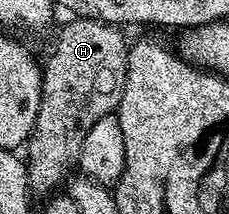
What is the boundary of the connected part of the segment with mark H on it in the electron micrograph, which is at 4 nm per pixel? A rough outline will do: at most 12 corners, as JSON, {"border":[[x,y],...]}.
{"border":[[69,19],[28,139],[35,195],[57,191],[122,99],[128,41]]}

